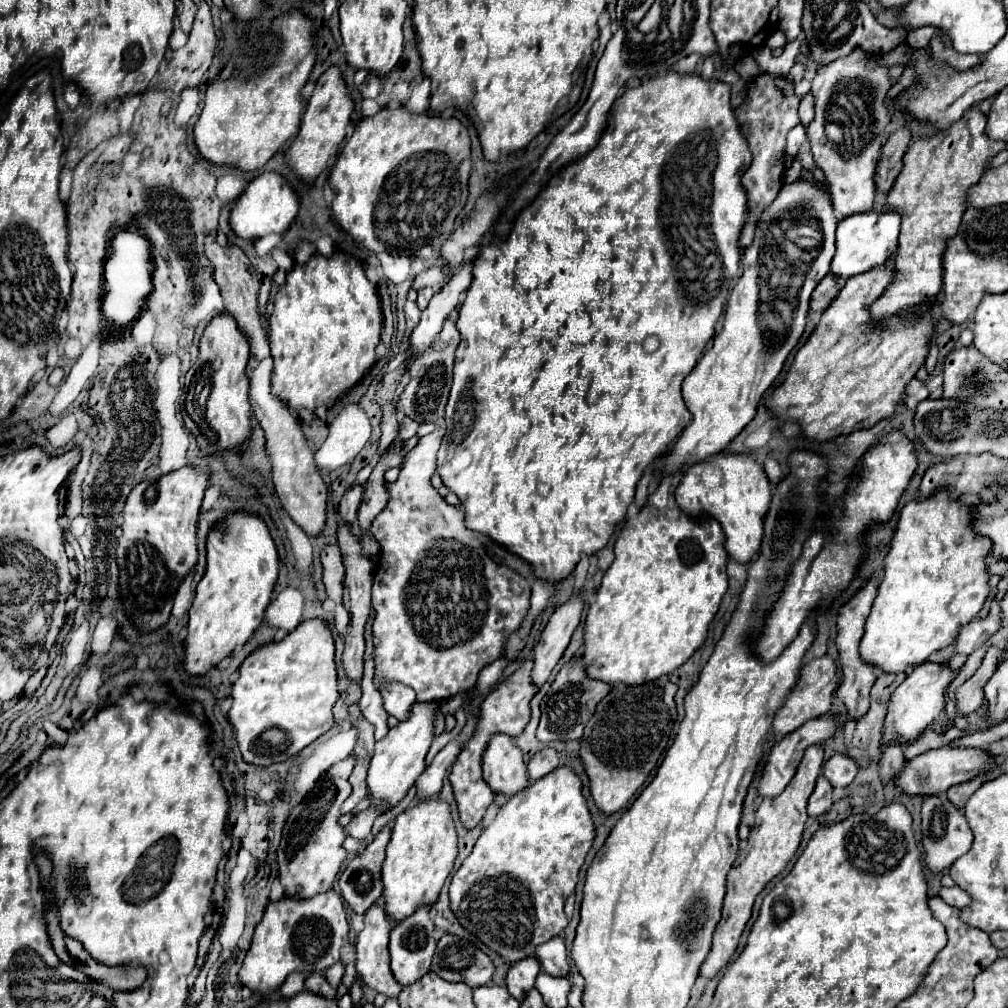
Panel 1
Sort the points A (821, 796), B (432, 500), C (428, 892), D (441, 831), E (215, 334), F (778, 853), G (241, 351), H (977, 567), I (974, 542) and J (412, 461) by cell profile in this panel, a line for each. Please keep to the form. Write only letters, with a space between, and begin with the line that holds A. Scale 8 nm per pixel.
A
B J
C D
E G
F
H I

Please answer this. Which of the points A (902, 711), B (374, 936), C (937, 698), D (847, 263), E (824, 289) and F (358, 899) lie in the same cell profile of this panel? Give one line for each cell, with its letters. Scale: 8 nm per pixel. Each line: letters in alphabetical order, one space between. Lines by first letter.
A C
B
D
E
F

